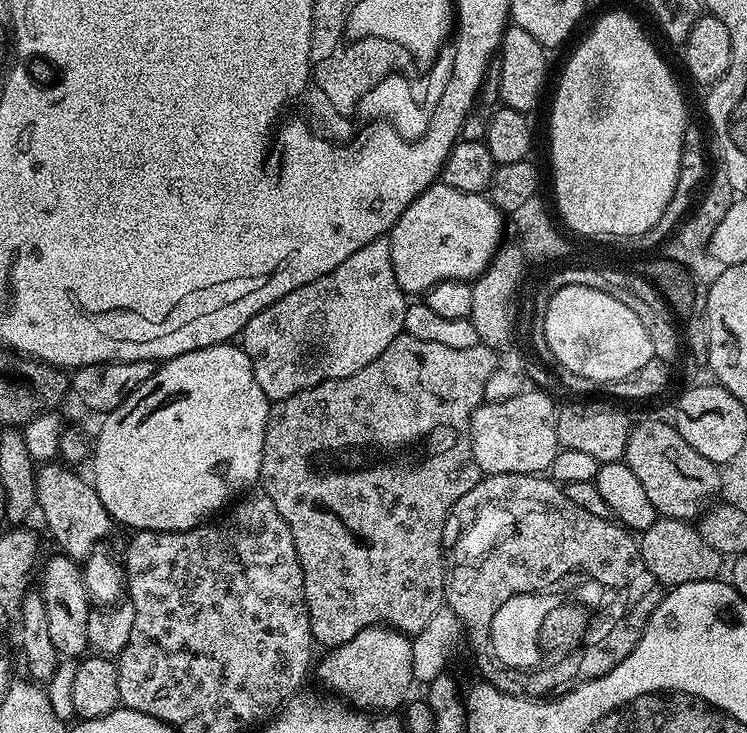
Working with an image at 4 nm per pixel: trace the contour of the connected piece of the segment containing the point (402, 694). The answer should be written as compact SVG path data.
M367 628L354 634L350 642L331 649L327 655L321 664L319 661L315 665L314 676L326 687L348 696L347 703L357 710L367 710L372 714L392 714L403 709L406 701L413 695L412 641L405 633L398 632L395 628Z

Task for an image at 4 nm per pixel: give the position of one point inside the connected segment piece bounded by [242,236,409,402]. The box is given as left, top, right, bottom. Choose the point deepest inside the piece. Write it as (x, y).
(330, 328)

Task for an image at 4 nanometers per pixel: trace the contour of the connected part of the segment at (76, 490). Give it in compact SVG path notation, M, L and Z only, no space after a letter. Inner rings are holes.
M60 462L39 465L36 469L36 507L39 515L44 515L45 526L60 547L57 549L74 561L84 562L103 545L100 543L111 534L114 521L106 506L102 506L102 498L98 498L95 487L76 472L79 471Z

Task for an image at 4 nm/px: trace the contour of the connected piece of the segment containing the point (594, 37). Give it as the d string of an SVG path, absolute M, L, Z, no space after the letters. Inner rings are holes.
M608 12L588 32L588 37L572 52L572 57L564 64L564 73L556 84L556 97L552 100L552 164L550 170L556 175L560 208L564 208L564 216L576 224L573 233L585 237L587 232L634 232L640 235L643 229L654 226L658 218L662 218L662 210L666 210L666 202L674 194L674 186L678 182L678 162L682 158L682 142L684 129L689 123L684 113L684 96L672 77L666 61L660 57L658 49L652 45L644 28L628 12Z

